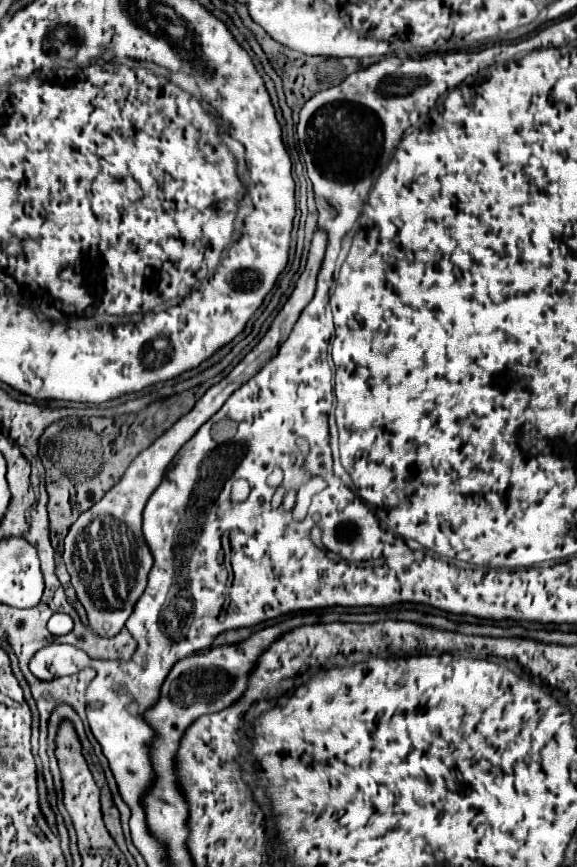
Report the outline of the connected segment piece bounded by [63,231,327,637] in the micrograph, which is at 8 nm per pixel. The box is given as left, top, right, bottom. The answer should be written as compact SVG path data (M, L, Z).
M317 231L313 235L305 271L299 275L293 293L289 295L287 303L277 313L277 317L273 319L265 337L239 361L237 369L233 369L225 379L221 379L217 385L213 385L199 399L197 407L193 407L185 417L181 417L149 449L139 453L133 459L131 467L125 471L123 479L111 491L107 491L107 495L99 503L95 503L89 511L81 513L79 519L71 525L71 529L65 537L63 557L65 557L67 571L71 575L71 585L77 593L77 599L81 601L81 605L87 611L89 629L95 635L99 635L99 637L117 635L123 629L129 615L133 613L137 599L141 597L141 593L147 587L147 575L153 567L153 555L151 555L151 551L143 539L143 533L141 533L141 513L143 513L143 507L145 507L149 495L161 483L167 465L177 455L177 451L183 447L183 443L187 443L187 439L191 435L195 435L195 431L213 413L217 413L217 409L221 409L221 405L227 401L227 397L233 391L237 391L243 383L247 383L271 357L277 355L279 345L289 337L297 317L301 315L305 305L313 299L317 273L321 269L321 261L325 255L325 245L327 245L327 237L323 235L323 231Z

